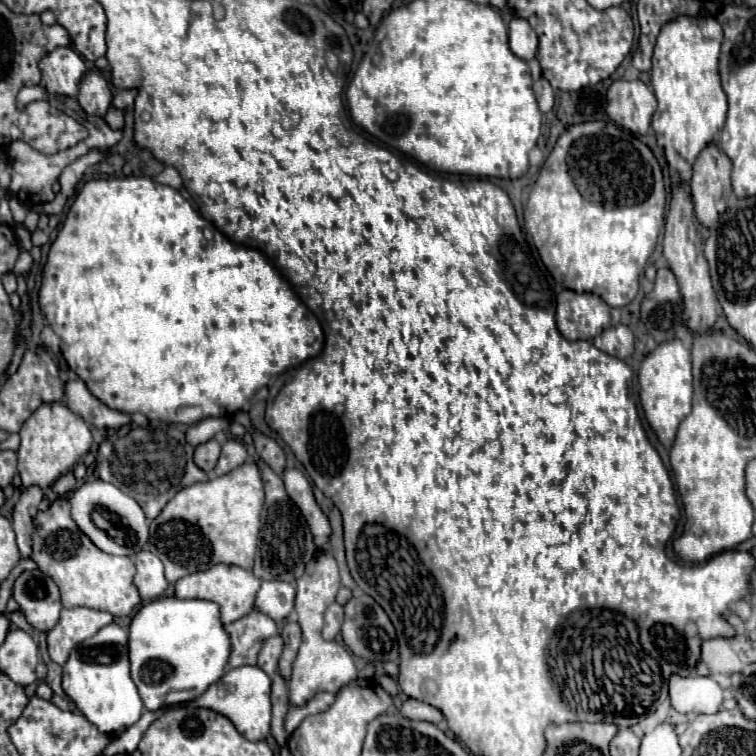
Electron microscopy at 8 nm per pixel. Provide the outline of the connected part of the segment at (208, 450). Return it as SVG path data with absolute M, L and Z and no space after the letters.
M209 440L195 448L195 464L203 468L203 472L211 472L219 460L219 454L221 454L221 446L217 444L217 440Z

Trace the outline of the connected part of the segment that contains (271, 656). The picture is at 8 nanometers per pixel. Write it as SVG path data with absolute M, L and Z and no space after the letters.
M273 636L269 638L261 652L259 652L259 658L257 658L257 666L269 676L269 678L275 678L275 672L277 672L277 660L281 656L281 650L283 650L283 640L281 636Z

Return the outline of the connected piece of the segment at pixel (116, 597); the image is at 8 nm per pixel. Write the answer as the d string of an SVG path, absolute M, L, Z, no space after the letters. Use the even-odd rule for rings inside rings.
M57 498L47 510L39 510L33 518L33 554L31 560L39 570L55 580L61 592L65 608L93 608L105 610L113 616L129 616L141 602L133 584L135 564L127 556L111 556L101 552L73 522L69 514L69 502Z

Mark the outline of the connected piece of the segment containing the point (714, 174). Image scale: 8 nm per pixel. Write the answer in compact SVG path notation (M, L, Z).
M707 144L707 148L703 148L703 152L697 156L695 164L693 164L693 176L691 176L691 196L695 202L695 216L701 224L705 226L713 226L715 220L725 212L727 208L727 198L731 196L733 188L731 188L731 158L727 154L723 154L715 144Z

